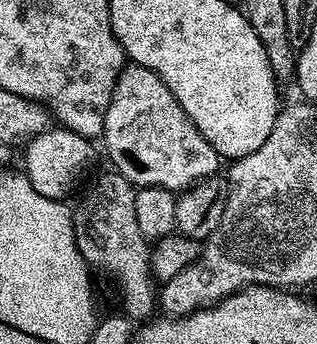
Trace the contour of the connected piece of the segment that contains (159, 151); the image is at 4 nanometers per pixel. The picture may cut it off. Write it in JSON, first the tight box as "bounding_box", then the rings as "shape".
{"bounding_box":[103,64,223,191],"shape":[[[126,64],[125,70],[119,75],[115,83],[115,91],[111,95],[111,103],[107,107],[107,119],[105,120],[105,132],[103,142],[109,157],[113,160],[112,168],[122,173],[135,187],[150,185],[151,187],[163,187],[174,191],[184,191],[196,185],[198,181],[212,177],[223,165],[223,158],[211,147],[207,139],[191,123],[187,111],[179,107],[179,99],[171,95],[167,83],[142,65]]]}

